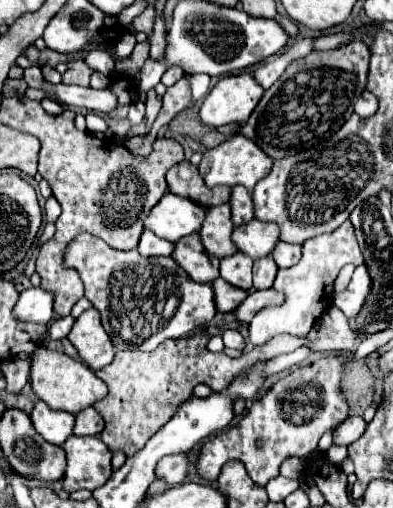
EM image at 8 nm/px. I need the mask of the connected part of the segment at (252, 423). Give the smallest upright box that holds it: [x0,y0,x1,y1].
[197,356,353,486]

